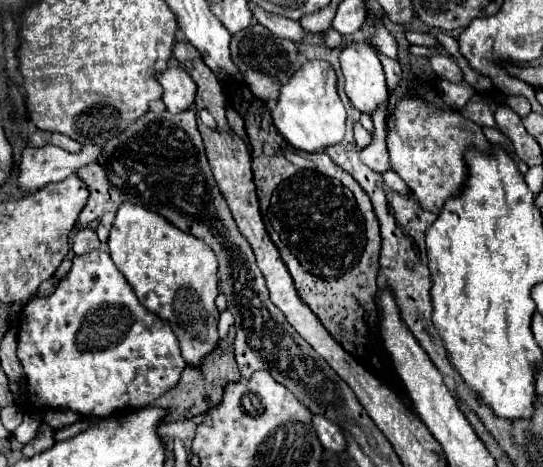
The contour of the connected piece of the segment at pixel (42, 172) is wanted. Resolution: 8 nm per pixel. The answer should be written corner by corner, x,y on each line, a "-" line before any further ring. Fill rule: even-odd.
26,146
18,164
18,188
38,190
46,184
60,182
80,168
80,164
90,164
96,156
100,156
98,146
84,146
78,154
66,152
58,146

